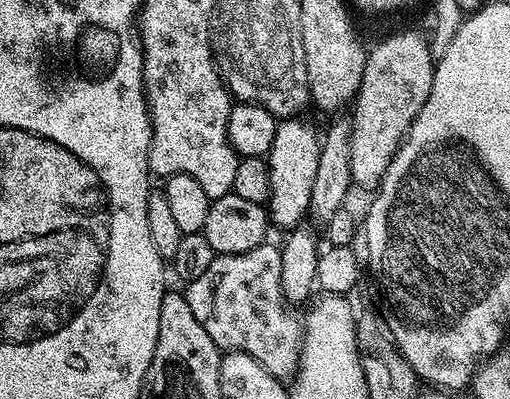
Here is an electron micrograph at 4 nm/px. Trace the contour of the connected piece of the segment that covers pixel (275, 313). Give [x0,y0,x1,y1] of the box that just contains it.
[183,244,304,378]

